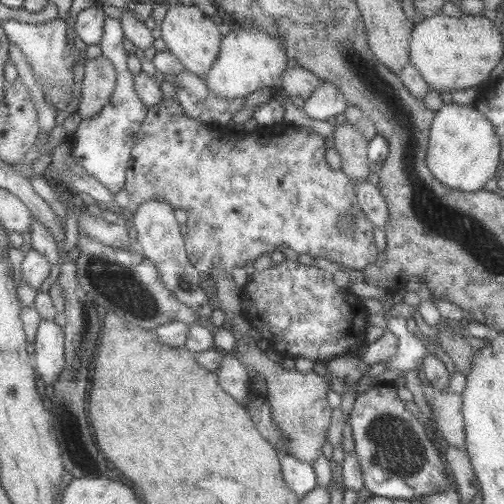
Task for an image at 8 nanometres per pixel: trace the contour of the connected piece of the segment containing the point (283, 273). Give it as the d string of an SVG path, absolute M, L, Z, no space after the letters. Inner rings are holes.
M284 260L280 263L273 263L268 269L256 272L250 276L247 284L239 291L240 306L242 307L243 316L249 321L252 327L256 327L261 333L262 344L264 344L272 354L276 357L290 357L290 358L308 358L314 362L328 362L329 359L334 359L345 354L356 354L364 343L366 342L366 328L368 327L368 312L362 299L354 294L350 288L339 288L333 282L333 274L326 272L325 269L319 268L316 264L306 265L299 261Z

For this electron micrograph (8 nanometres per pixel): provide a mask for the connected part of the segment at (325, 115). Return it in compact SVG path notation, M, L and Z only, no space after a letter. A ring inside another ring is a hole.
M324 80L318 90L314 90L306 99L304 112L312 120L326 120L343 114L348 102L340 88L330 80Z

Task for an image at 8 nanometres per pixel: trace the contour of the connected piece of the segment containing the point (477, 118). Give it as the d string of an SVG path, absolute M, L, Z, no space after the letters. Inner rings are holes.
M444 103L435 112L426 165L439 182L454 190L477 192L495 177L501 164L501 141L496 129L474 105Z

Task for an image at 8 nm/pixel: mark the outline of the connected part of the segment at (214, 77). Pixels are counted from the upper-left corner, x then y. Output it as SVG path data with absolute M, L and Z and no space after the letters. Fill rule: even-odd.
M254 26L252 30L232 31L221 40L218 58L212 68L204 76L204 81L210 91L218 97L232 100L236 97L246 97L260 88L281 86L282 72L288 68L287 54L282 41L273 34L266 32L264 27Z

